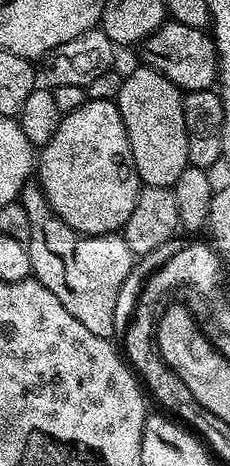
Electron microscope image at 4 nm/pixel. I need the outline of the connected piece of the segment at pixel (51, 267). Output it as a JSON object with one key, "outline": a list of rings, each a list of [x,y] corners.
{"outline":[[[28,183],[18,198],[20,205],[26,207],[30,218],[30,240],[26,242],[28,258],[32,264],[31,276],[42,284],[82,323],[93,335],[115,338],[116,308],[120,305],[120,292],[132,273],[134,254],[119,233],[99,233],[91,237],[70,228],[50,206],[39,184]]]}

